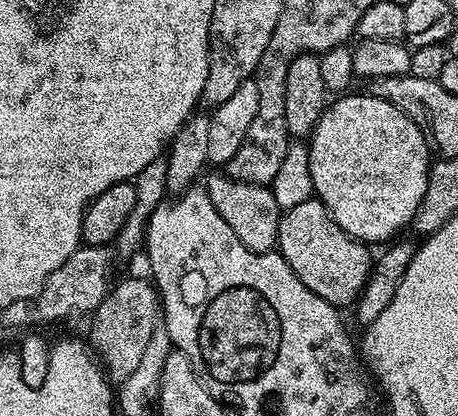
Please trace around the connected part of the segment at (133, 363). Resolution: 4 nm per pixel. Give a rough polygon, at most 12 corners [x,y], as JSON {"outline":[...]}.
{"outline":[[147,276],[117,280],[90,317],[108,380],[130,379],[162,317]]}

